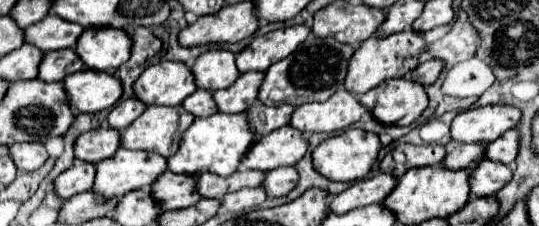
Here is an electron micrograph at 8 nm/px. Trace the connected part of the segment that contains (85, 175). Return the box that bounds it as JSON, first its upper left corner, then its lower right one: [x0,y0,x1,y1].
[54,162,96,200]

